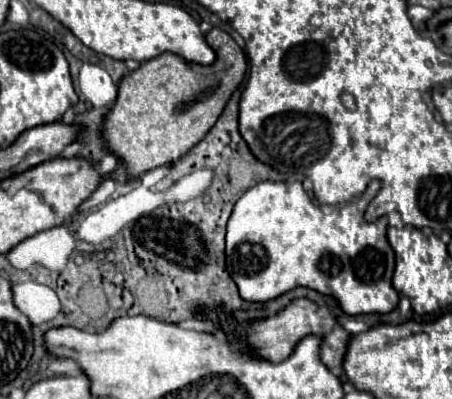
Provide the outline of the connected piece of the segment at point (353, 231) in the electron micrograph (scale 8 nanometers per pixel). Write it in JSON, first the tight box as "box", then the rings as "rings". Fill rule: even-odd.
{"box":[225,180,399,315],"rings":[[[373,180],[361,197],[342,207],[333,206],[331,213],[323,213],[321,207],[309,199],[301,181],[261,181],[259,185],[247,189],[235,203],[229,217],[225,251],[227,271],[237,283],[241,299],[251,303],[265,303],[301,285],[323,295],[333,295],[347,315],[393,311],[399,303],[399,293],[391,285],[395,253],[387,243],[387,217],[379,217],[373,223],[364,219],[368,204],[380,188],[380,181]]]}

